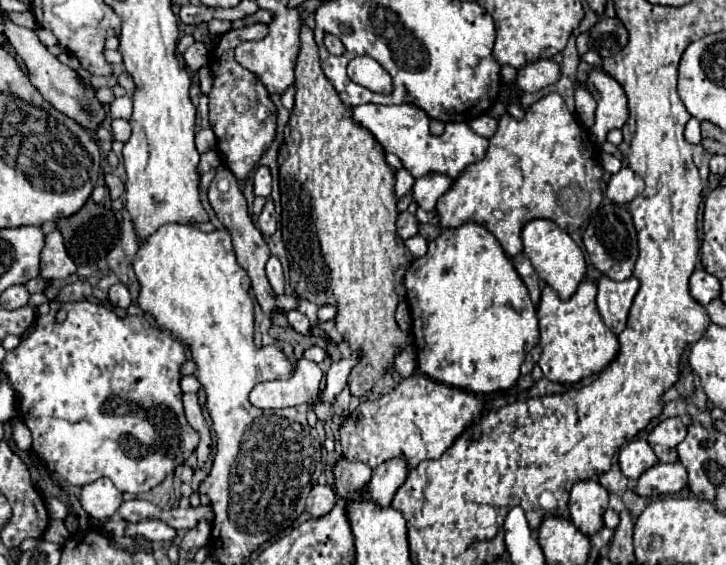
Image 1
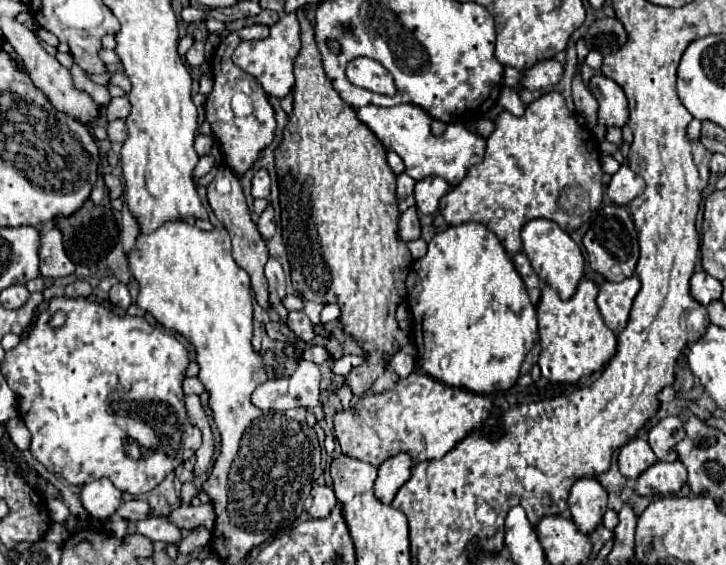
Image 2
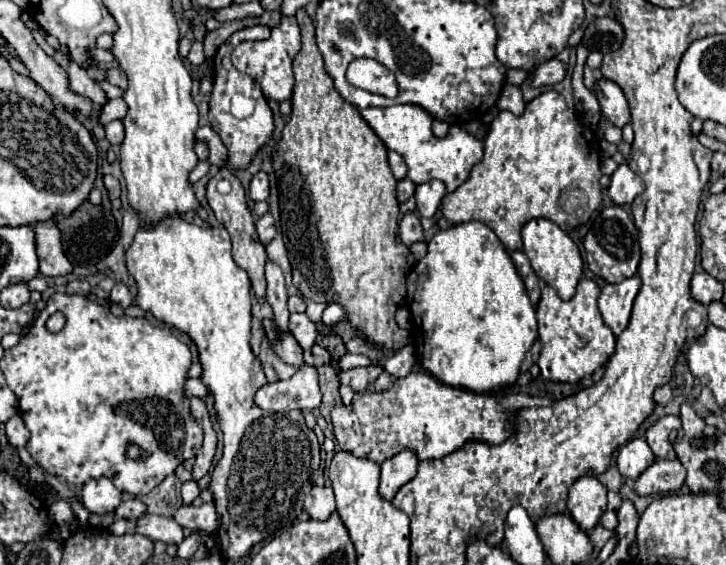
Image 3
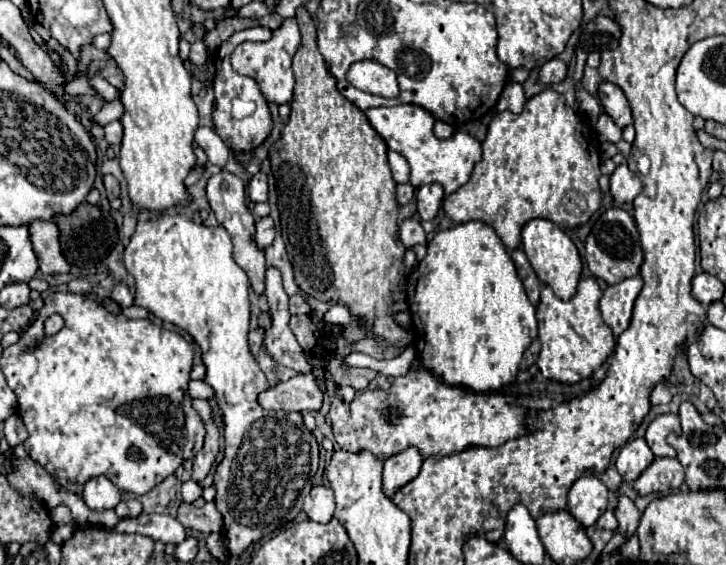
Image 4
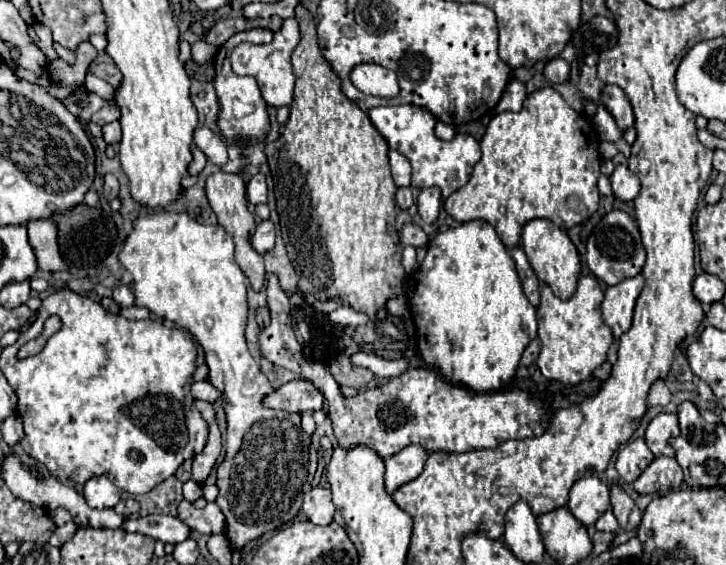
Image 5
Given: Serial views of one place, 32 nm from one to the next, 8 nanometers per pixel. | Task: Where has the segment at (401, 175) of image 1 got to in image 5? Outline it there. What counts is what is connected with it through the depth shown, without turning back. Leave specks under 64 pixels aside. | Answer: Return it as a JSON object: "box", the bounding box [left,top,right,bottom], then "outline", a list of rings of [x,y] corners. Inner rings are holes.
{"box":[396,188,414,210],"outline":[[[398,188],[398,192],[396,192],[396,204],[398,204],[400,210],[408,210],[414,204],[412,190],[410,188]]]}

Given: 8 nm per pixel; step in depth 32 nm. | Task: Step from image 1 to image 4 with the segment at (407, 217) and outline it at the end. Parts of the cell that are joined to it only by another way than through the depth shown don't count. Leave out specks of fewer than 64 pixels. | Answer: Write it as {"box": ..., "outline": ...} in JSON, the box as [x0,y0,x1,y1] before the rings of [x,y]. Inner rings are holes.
{"box":[400,220,426,246],"outline":[[[404,220],[400,226],[400,240],[406,246],[418,246],[426,244],[426,232],[422,230],[418,220]]]}

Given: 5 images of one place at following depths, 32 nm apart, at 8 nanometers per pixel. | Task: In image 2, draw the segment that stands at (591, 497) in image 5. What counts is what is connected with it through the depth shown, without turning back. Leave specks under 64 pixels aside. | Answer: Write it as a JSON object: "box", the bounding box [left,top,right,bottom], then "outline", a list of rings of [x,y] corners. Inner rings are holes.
{"box":[568,478,606,534],"outline":[[[580,478],[570,488],[568,504],[580,532],[592,534],[606,512],[606,488],[596,478]]]}

